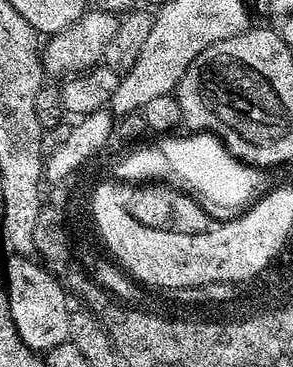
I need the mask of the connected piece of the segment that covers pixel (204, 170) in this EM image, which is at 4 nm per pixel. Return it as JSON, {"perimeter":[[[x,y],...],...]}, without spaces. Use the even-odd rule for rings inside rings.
{"perimeter":[[[190,133],[183,134],[187,136],[167,136],[164,137],[162,143],[159,144],[171,174],[181,172],[187,177],[197,177],[197,184],[200,199],[209,203],[227,208],[229,210],[244,209],[252,198],[260,191],[259,174],[260,172],[254,165],[245,164],[242,160],[236,159],[234,155],[226,147],[222,141],[216,139],[211,133]]]}

